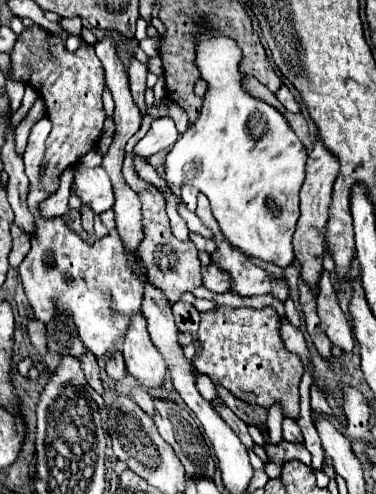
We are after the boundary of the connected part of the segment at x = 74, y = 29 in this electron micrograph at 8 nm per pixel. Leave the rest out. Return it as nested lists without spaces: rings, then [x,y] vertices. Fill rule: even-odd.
[[[61,18],[59,26],[63,26],[63,30],[71,36],[81,36],[81,18]]]

